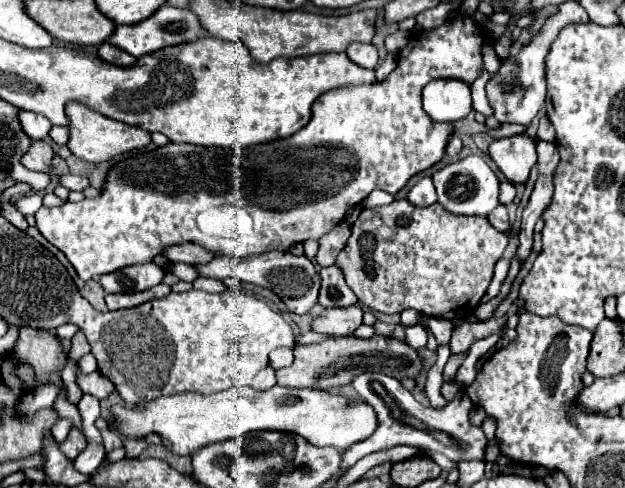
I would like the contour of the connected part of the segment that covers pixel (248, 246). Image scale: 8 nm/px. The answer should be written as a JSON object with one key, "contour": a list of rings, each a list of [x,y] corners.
{"contour":[[[468,16],[448,20],[432,30],[416,32],[408,46],[402,48],[398,66],[388,80],[374,86],[324,92],[312,106],[310,122],[288,138],[250,146],[244,148],[244,152],[168,142],[166,146],[122,158],[106,174],[100,196],[56,208],[42,206],[36,212],[36,228],[50,244],[66,254],[82,280],[110,274],[130,264],[150,262],[162,248],[174,244],[196,242],[216,256],[256,256],[268,250],[288,250],[292,244],[310,238],[320,240],[320,236],[328,234],[344,218],[350,204],[362,202],[376,188],[396,194],[414,174],[430,168],[444,156],[452,126],[434,122],[422,112],[420,92],[428,82],[438,78],[458,78],[472,84],[484,66],[480,54],[482,36],[484,28]]]}

